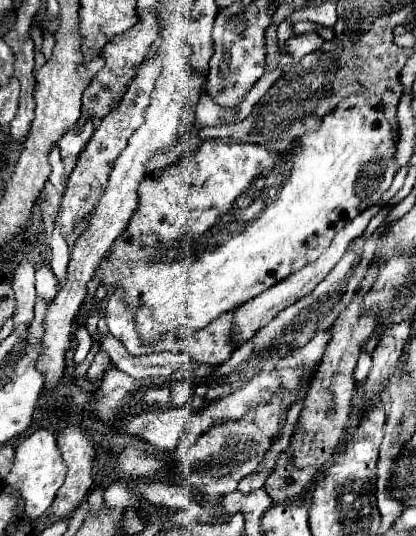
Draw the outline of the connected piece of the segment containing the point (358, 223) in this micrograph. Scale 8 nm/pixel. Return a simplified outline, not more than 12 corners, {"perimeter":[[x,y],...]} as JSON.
{"perimeter":[[388,201],[360,213],[320,259],[236,311],[238,337],[250,339],[328,275],[348,245]]}

